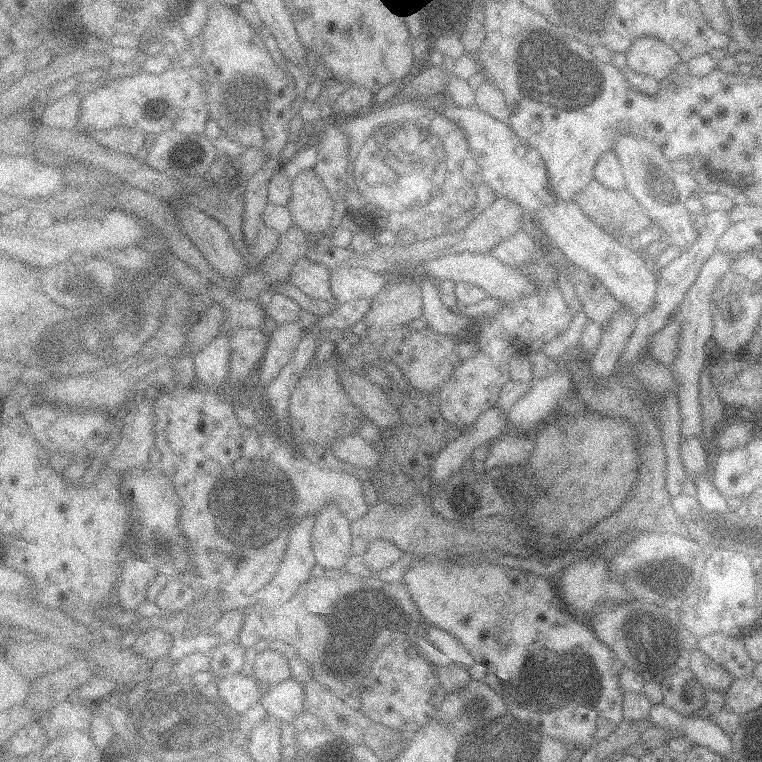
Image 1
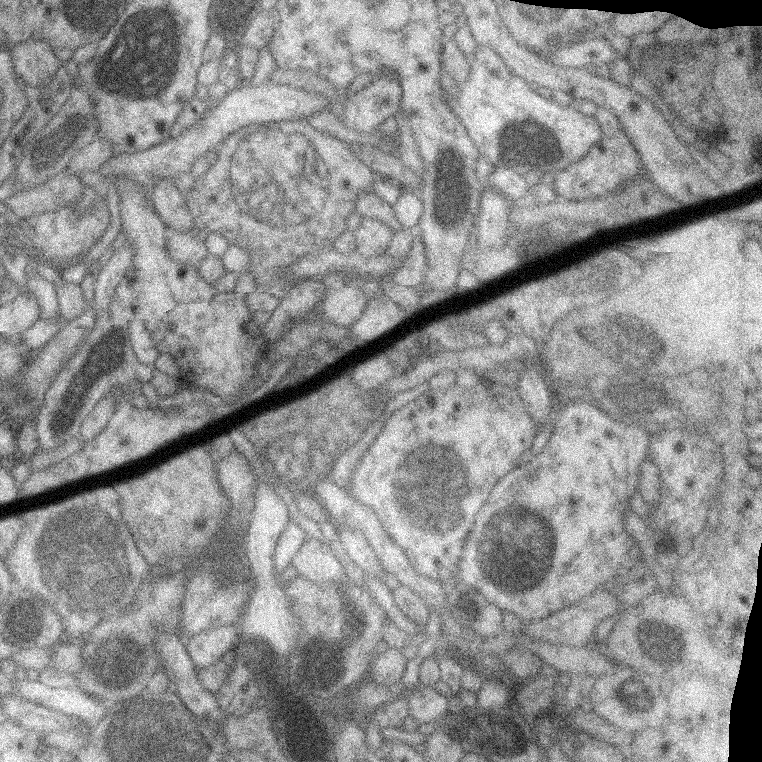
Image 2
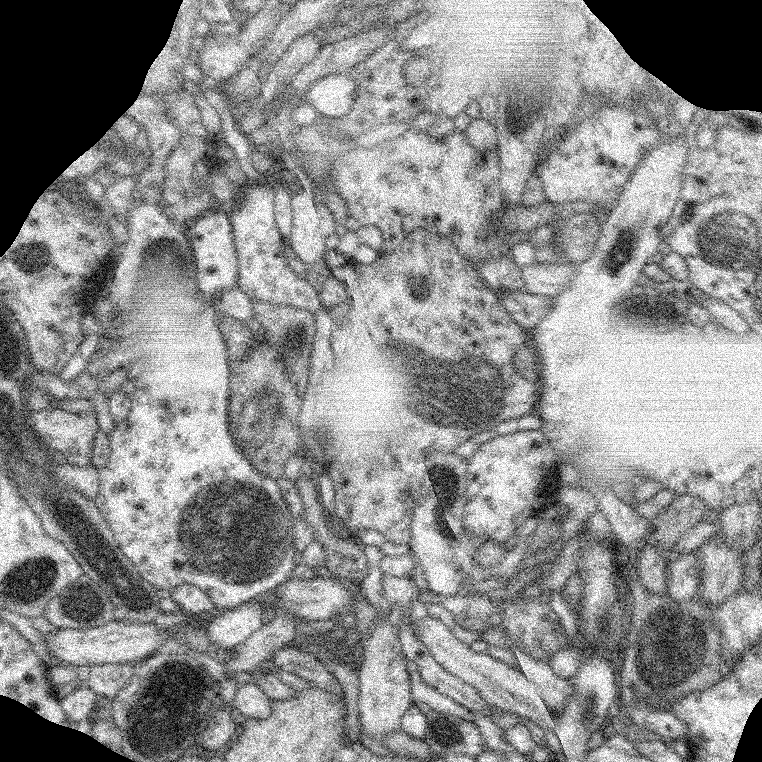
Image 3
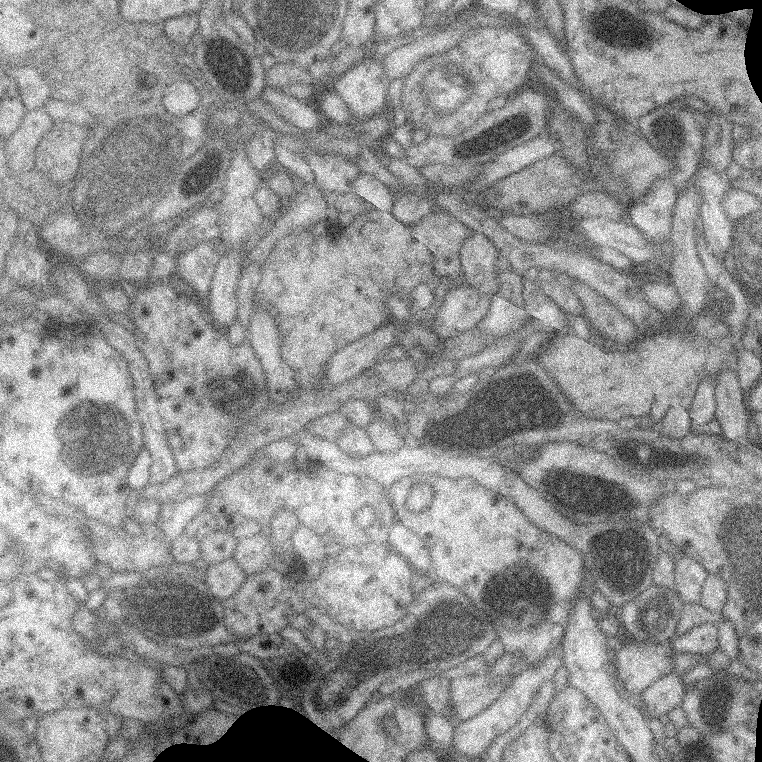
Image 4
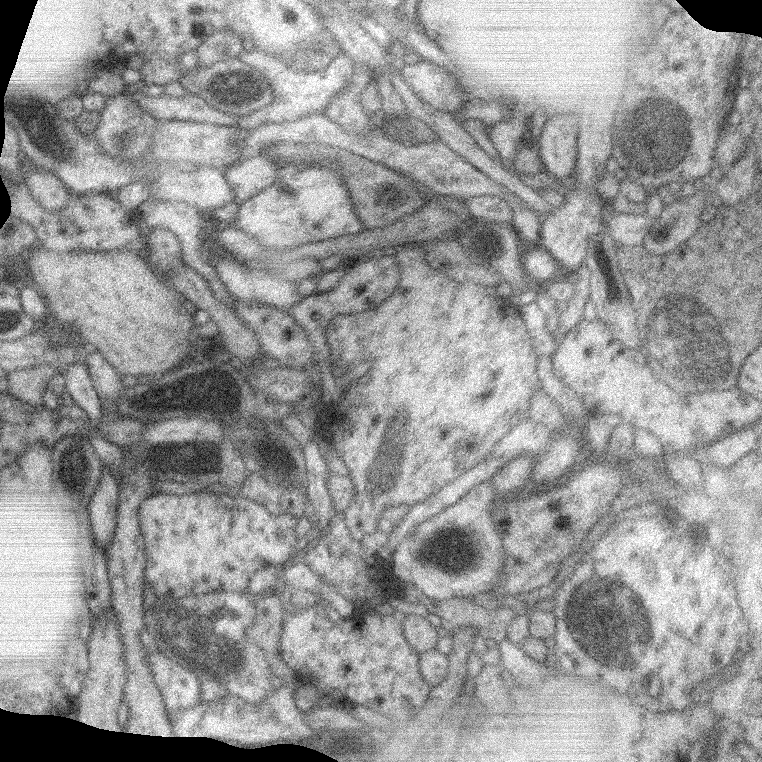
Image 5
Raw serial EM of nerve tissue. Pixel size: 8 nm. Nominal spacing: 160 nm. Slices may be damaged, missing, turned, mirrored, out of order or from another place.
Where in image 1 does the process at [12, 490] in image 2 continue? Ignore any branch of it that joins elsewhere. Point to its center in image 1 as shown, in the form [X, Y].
[738, 472]

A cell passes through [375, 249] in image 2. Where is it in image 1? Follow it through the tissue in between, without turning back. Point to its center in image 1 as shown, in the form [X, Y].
[311, 207]

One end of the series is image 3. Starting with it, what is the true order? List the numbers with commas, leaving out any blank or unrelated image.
3, 5, 4, 1, 2

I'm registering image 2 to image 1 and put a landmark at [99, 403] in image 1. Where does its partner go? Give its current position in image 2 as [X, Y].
[596, 395]

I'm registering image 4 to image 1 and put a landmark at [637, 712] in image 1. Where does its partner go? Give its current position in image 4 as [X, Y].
[595, 642]

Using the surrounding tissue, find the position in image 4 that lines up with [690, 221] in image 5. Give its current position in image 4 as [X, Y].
[208, 57]

